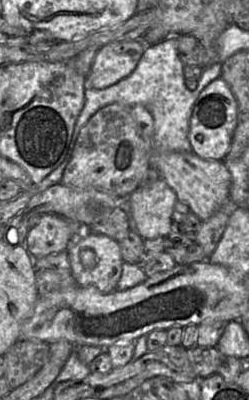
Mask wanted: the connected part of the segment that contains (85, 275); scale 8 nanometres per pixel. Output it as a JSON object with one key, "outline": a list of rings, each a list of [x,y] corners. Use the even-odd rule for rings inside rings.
{"outline":[[[84,231],[81,236],[73,238],[66,251],[70,262],[70,271],[77,285],[94,287],[103,293],[116,290],[123,265],[119,242],[106,235]]]}

